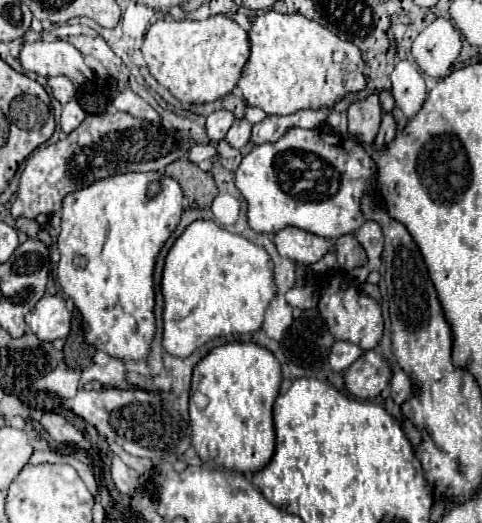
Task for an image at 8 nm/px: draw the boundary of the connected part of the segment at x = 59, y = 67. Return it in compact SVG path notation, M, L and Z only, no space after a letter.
M34 41L24 43L20 51L20 63L26 71L42 77L66 75L78 87L94 81L94 71L84 63L82 53L66 41Z

